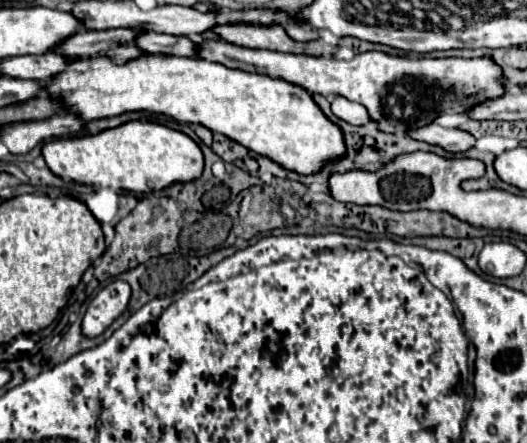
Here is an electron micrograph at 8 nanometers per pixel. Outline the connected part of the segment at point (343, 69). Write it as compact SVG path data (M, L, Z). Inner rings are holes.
M203 39L197 43L197 55L207 61L223 63L233 69L279 77L305 87L309 93L341 95L367 107L371 121L385 133L403 133L427 125L441 113L467 113L473 105L495 99L505 93L501 69L487 57L481 59L405 59L377 51L355 55L349 61L335 57L289 55L265 49L239 47L223 39Z

